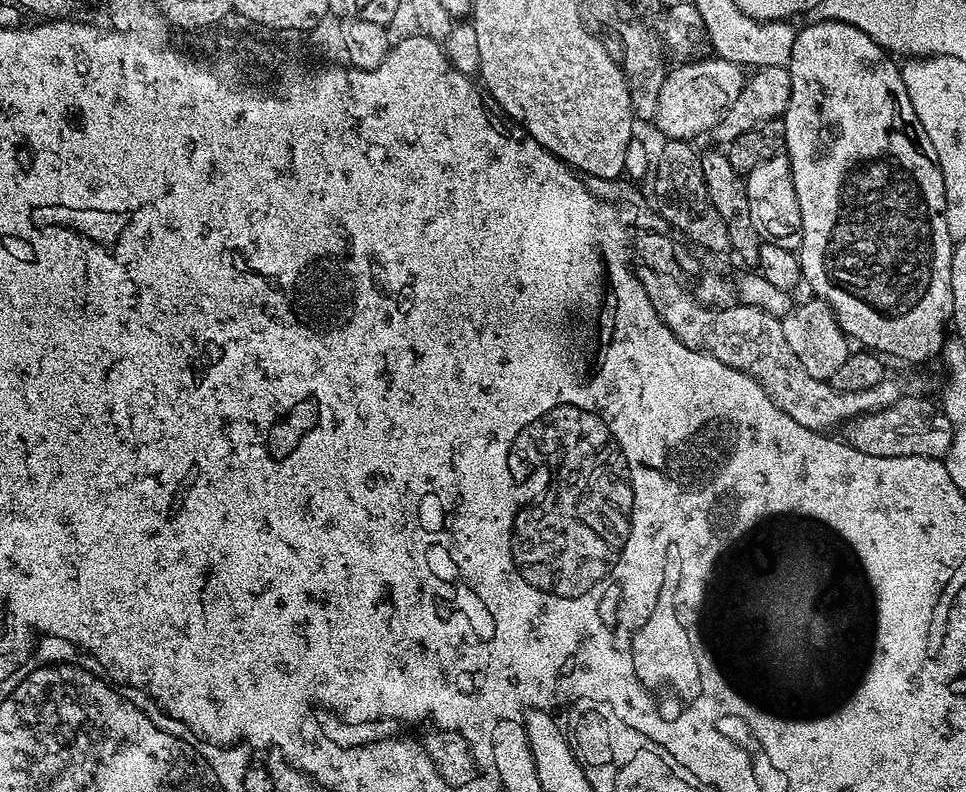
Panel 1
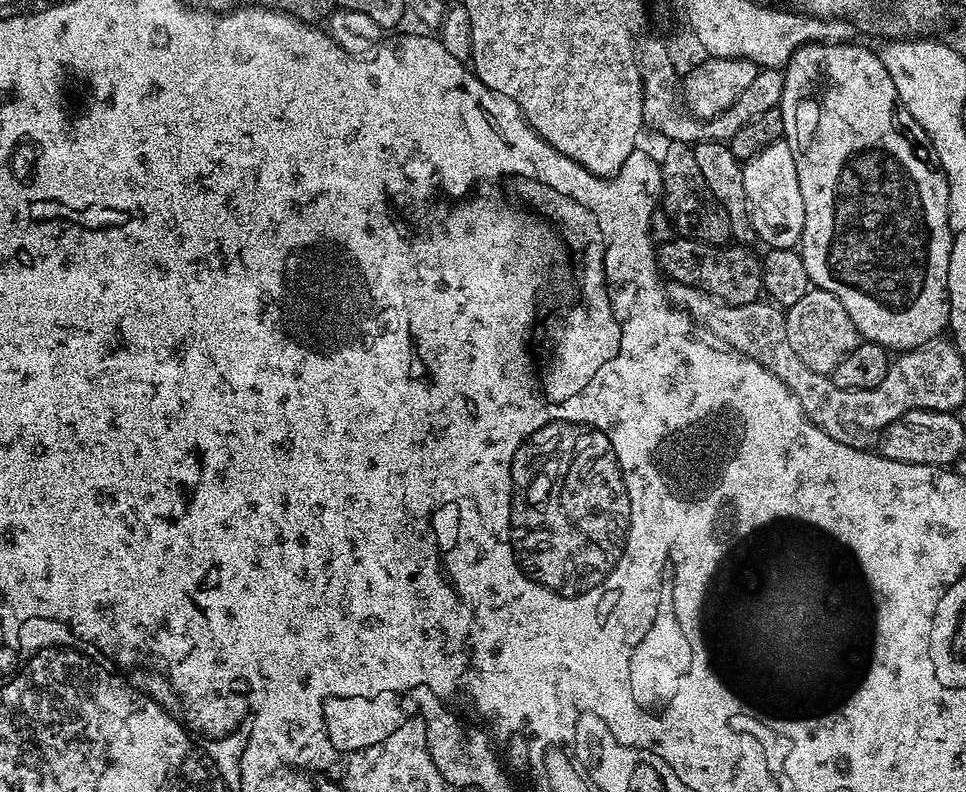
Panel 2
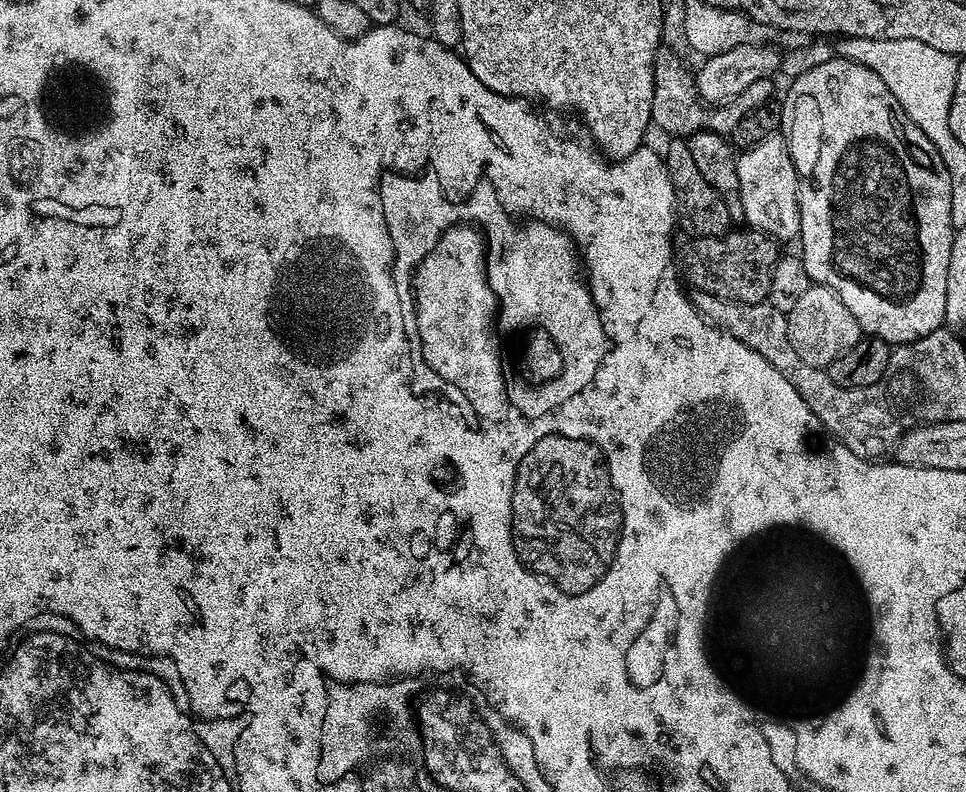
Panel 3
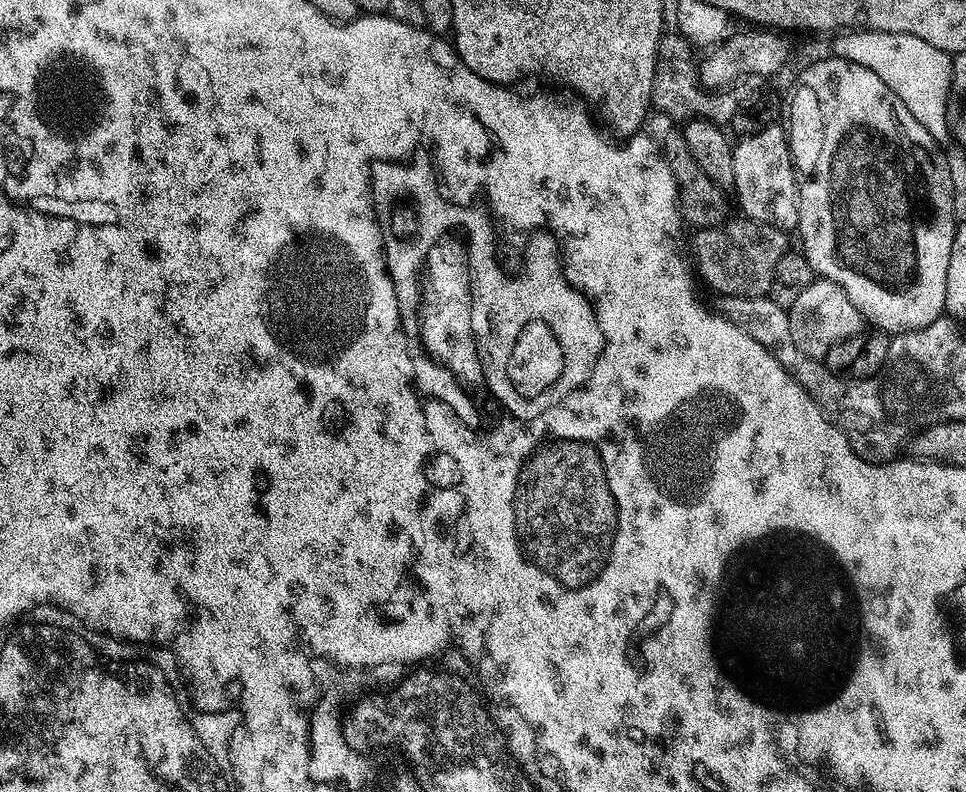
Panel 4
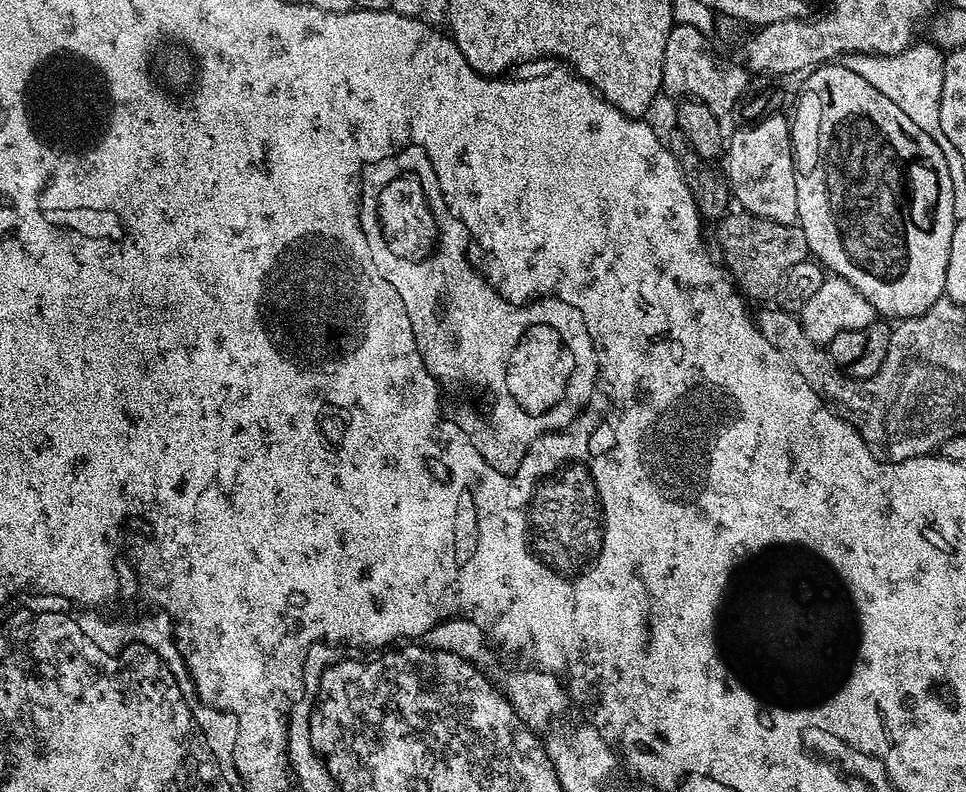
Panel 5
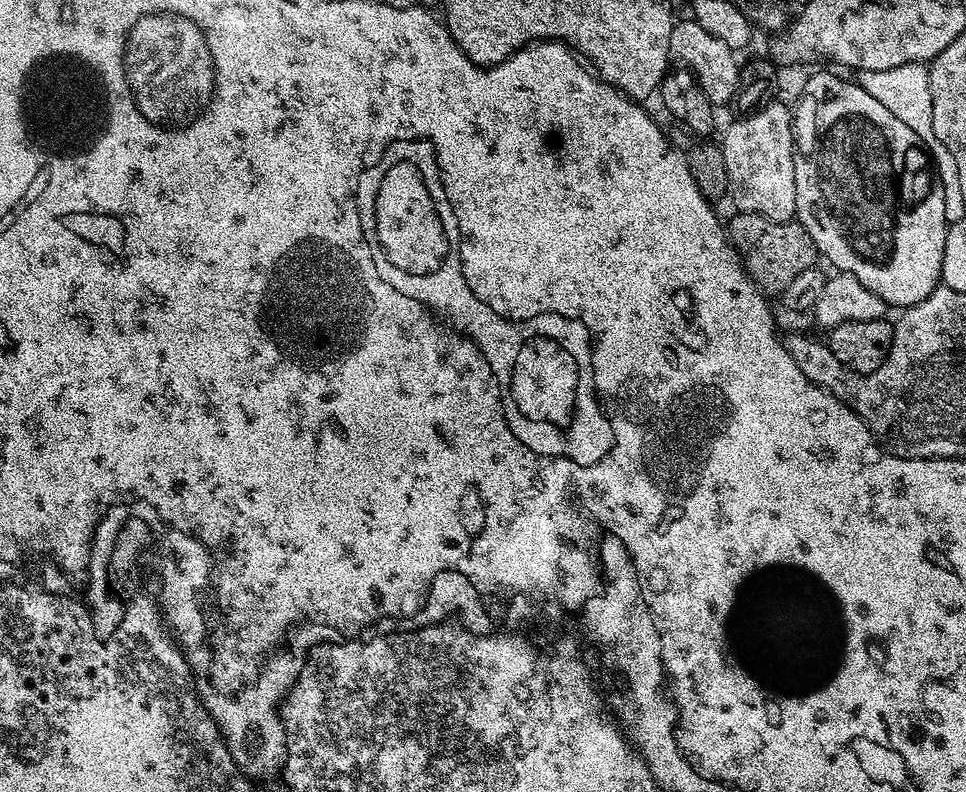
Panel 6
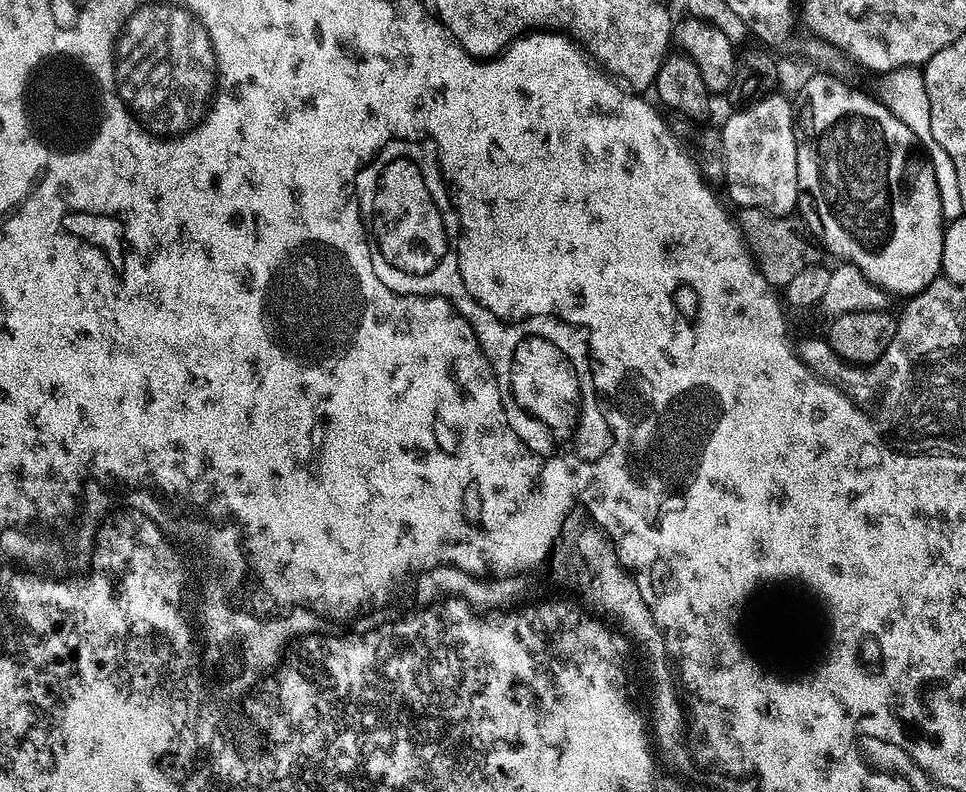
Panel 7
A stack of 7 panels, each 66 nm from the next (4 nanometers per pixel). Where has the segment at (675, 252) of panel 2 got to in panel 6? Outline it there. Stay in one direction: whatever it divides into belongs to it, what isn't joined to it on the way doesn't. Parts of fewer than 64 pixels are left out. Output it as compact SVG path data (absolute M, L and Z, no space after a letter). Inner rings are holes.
M737 211L735 215L732 221L727 221L726 231L744 261L744 268L761 292L782 294L794 277L817 263L814 242L798 222L774 222L765 216L742 211Z

